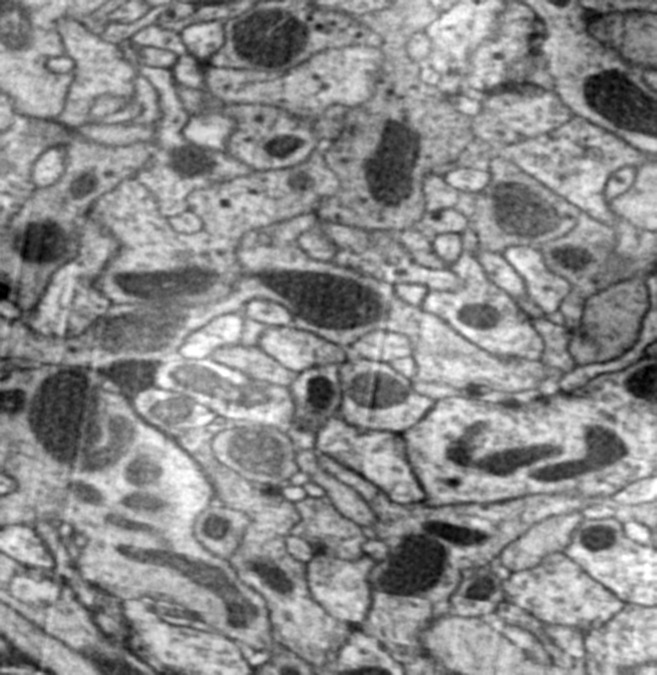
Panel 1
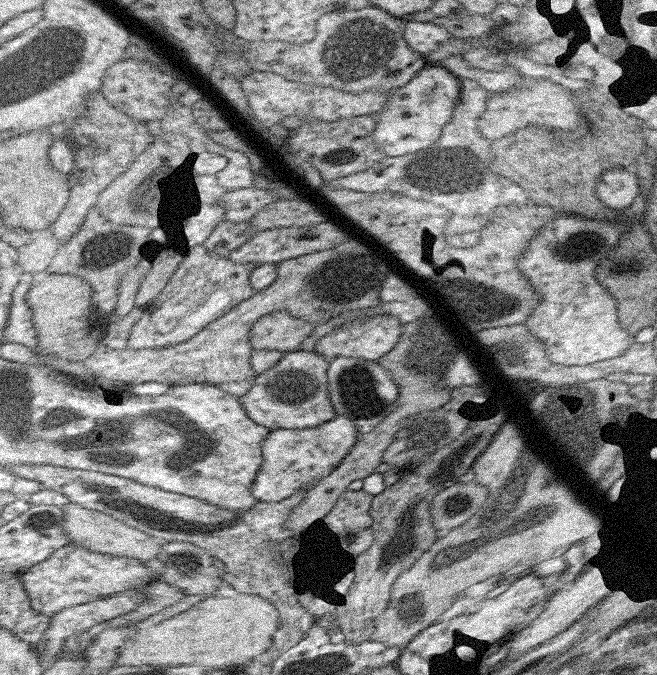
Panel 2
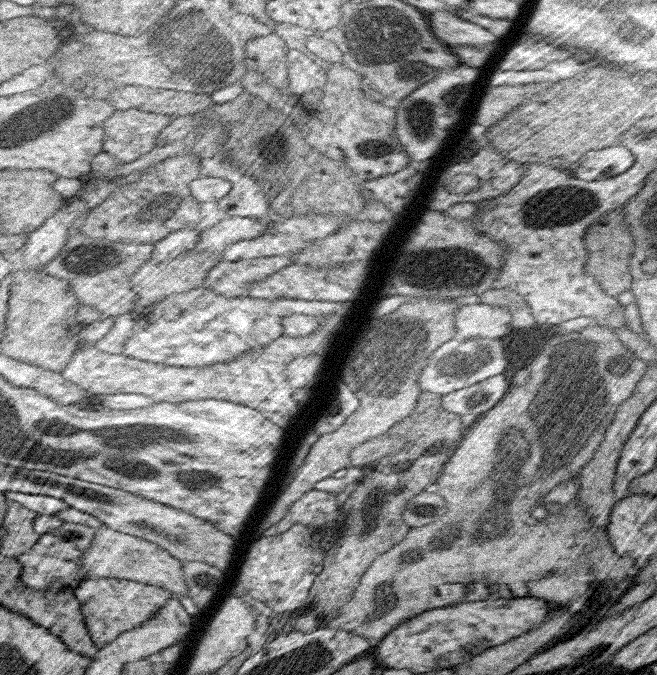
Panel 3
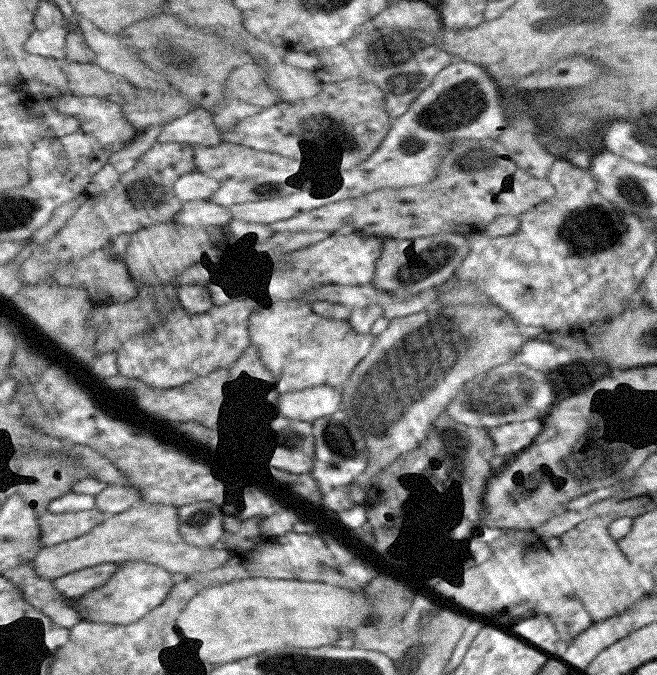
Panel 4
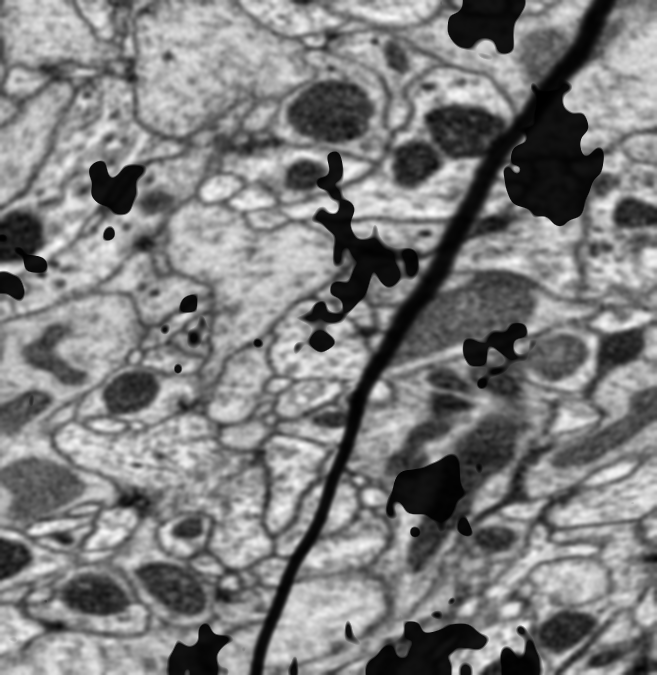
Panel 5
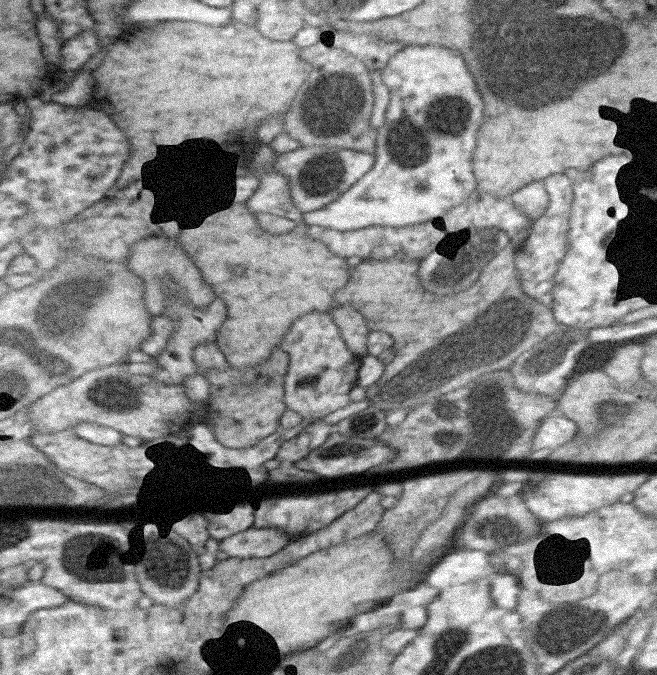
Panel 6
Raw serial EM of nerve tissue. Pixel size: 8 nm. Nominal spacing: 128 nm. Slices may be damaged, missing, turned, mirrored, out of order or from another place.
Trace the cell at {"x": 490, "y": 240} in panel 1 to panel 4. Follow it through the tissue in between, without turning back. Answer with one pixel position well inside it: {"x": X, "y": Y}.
{"x": 145, "y": 196}

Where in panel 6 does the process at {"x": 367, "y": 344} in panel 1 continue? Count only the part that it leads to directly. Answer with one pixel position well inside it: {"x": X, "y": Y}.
{"x": 246, "y": 409}

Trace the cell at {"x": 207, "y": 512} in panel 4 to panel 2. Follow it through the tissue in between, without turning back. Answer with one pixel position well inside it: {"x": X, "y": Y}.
{"x": 190, "y": 564}

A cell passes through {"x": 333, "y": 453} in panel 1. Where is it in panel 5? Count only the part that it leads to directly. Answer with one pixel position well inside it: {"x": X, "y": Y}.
{"x": 293, "y": 462}

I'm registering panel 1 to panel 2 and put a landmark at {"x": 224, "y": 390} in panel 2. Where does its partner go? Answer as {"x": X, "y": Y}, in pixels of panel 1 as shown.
{"x": 438, "y": 395}

